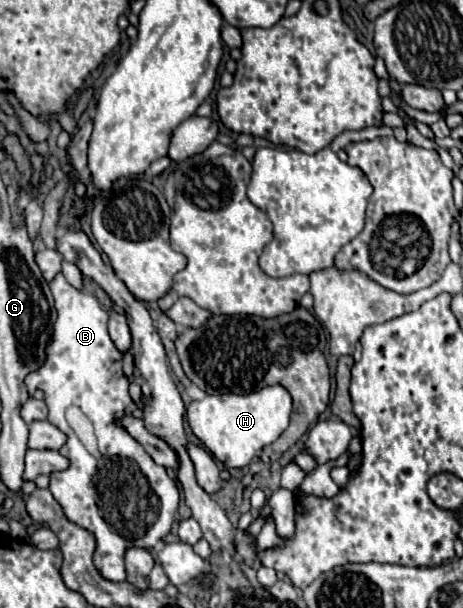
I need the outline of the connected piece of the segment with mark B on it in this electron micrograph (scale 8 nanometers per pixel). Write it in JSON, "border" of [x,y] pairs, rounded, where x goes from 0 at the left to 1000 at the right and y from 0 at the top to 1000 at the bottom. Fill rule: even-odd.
{"border":[[[125,451],[108,464],[121,510],[125,510],[125,526],[117,533],[117,556],[112,566],[104,569],[99,582],[104,592],[95,602],[82,605],[82,612],[65,615],[52,627],[63,650],[76,641],[95,641],[95,661],[104,668],[104,694],[125,701],[134,711],[147,714],[147,727],[130,737],[130,743],[151,753],[151,770],[138,776],[112,776],[108,780],[108,809],[125,822],[125,829],[138,836],[143,849],[164,859],[168,865],[194,872],[207,878],[207,908],[203,908],[203,928],[216,938],[216,944],[229,954],[242,957],[263,957],[272,954],[268,941],[268,905],[276,898],[298,898],[315,895],[315,885],[354,885],[367,875],[367,865],[376,859],[376,845],[384,839],[384,822],[389,809],[380,793],[359,780],[359,770],[333,763],[333,757],[315,747],[315,740],[263,704],[246,697],[246,688],[285,681],[294,664],[285,661],[276,648],[276,625],[263,612],[263,579],[251,576],[246,563],[233,553],[229,533],[233,533],[233,516],[216,507],[212,493],[199,484],[181,484],[164,474],[156,474],[134,451]],[[151,664],[164,664],[199,694],[203,714],[212,720],[212,747],[194,747],[164,711],[147,701],[138,678]]]}

